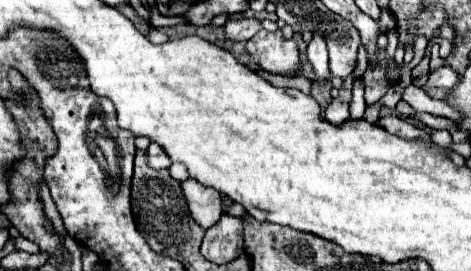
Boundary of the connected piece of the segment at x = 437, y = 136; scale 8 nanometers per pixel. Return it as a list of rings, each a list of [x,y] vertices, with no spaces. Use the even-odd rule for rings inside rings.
[[[431,130],[431,140],[437,144],[437,146],[443,146],[443,148],[449,148],[453,144],[451,140],[451,134],[447,130]]]

